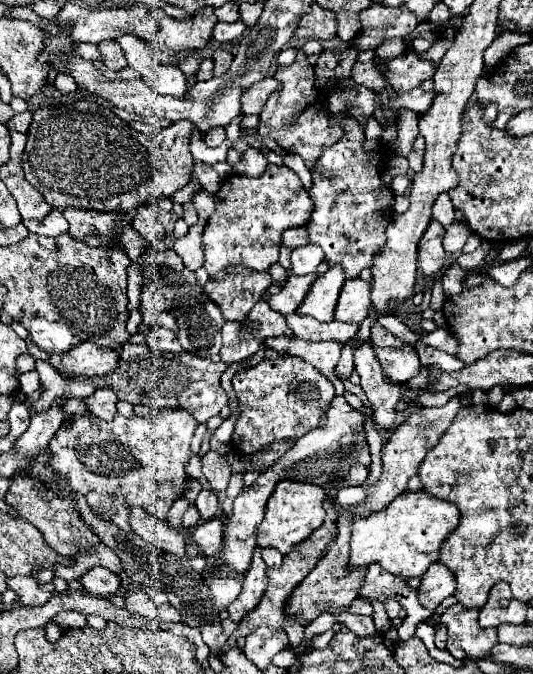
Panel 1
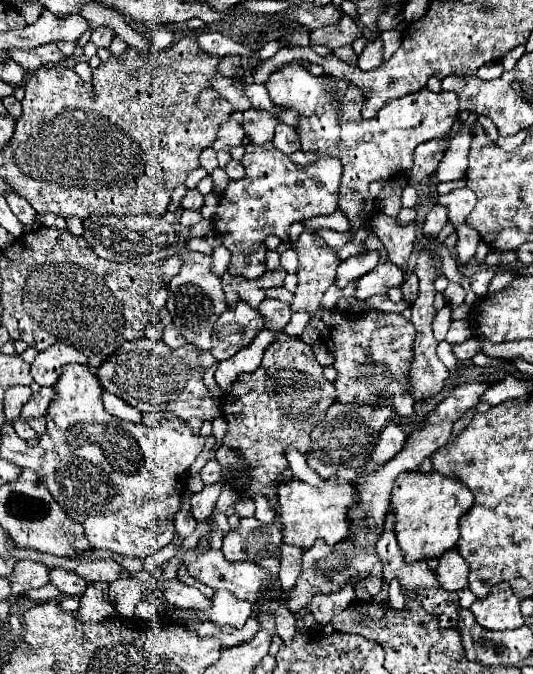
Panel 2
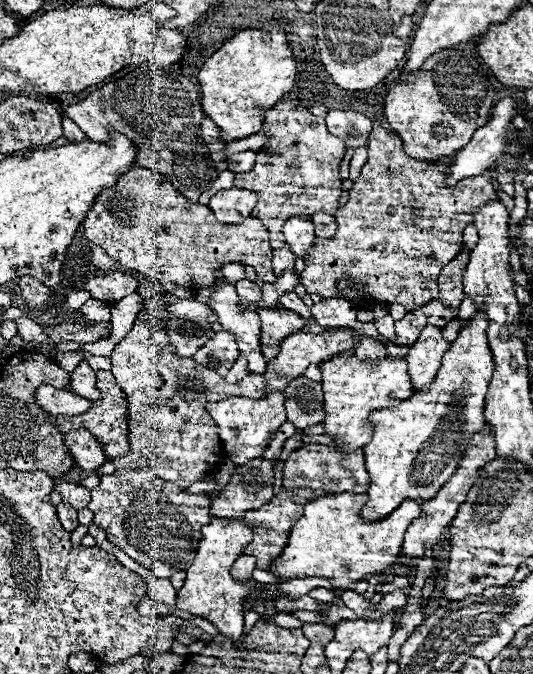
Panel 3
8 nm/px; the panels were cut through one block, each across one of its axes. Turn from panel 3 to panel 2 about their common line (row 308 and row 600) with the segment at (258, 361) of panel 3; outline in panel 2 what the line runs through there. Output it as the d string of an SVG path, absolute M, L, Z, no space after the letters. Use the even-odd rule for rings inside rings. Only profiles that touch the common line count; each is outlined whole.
M218 590L212 598L212 608L198 610L196 618L210 620L214 624L228 624L234 628L242 628L246 624L246 620L250 618L252 610L254 610L254 602L238 600L232 592Z

